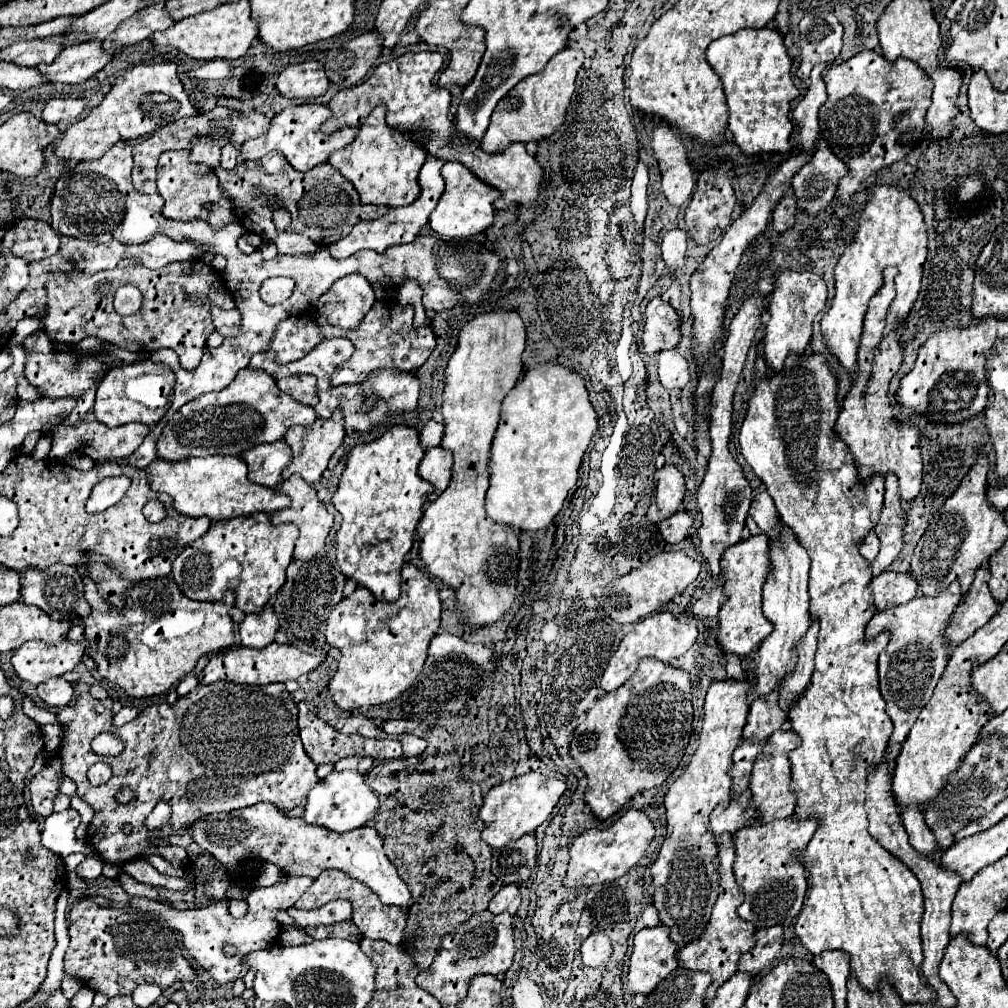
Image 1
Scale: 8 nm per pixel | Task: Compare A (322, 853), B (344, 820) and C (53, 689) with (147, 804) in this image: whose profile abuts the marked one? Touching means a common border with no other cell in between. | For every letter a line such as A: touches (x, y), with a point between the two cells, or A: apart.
A: touches (243, 808)
B: touches (306, 798)
C: touches (66, 705)

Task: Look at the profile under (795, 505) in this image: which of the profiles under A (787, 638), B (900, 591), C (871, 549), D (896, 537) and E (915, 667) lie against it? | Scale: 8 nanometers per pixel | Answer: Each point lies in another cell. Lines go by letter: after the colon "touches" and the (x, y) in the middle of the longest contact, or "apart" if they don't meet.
A: touches (809, 564)
B: touches (872, 594)
C: touches (859, 545)
D: touches (882, 503)
E: touches (878, 675)

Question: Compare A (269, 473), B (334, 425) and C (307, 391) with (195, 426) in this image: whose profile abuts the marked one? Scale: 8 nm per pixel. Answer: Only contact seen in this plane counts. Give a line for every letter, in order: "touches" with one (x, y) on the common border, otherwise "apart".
A: touches (261, 444)
B: touches (300, 426)
C: touches (291, 396)

